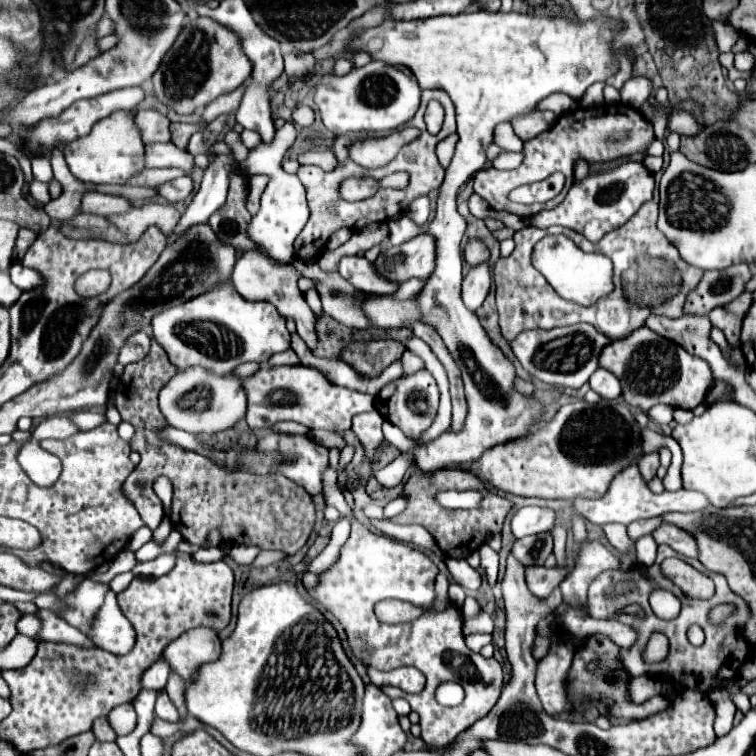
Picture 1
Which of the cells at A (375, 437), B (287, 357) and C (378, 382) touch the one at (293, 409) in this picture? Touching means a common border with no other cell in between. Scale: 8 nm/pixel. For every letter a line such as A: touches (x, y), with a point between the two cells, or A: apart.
A: touches (357, 414)
B: touches (283, 364)
C: touches (334, 383)

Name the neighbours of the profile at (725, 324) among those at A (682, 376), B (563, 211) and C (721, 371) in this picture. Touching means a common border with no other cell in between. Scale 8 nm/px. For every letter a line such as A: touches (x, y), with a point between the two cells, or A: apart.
A: apart
B: apart
C: touches (710, 320)

